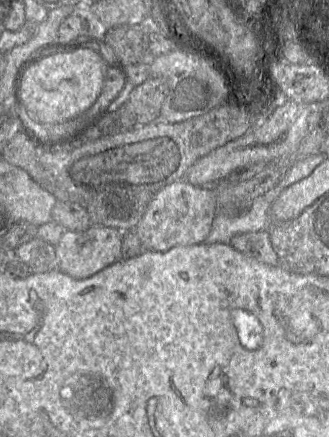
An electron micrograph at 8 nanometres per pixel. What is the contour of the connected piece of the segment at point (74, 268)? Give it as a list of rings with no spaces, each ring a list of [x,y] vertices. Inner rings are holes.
[[[92,225],[85,231],[66,230],[55,245],[56,268],[75,278],[88,278],[121,258],[123,232],[119,229]]]

